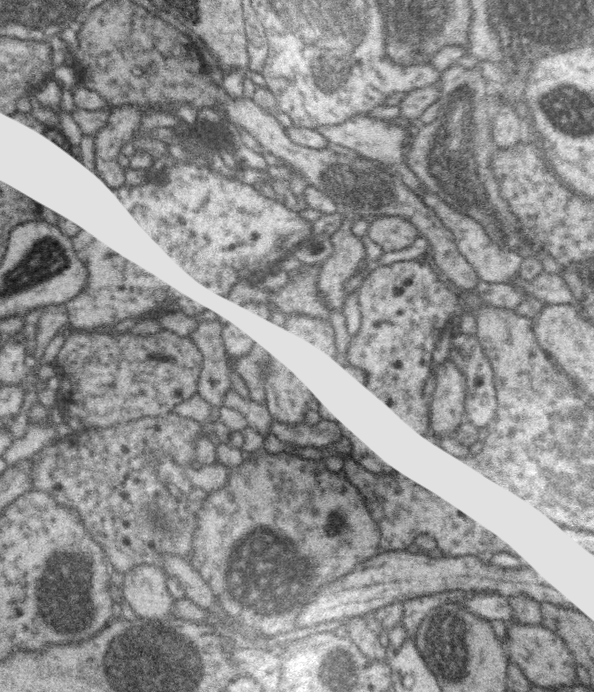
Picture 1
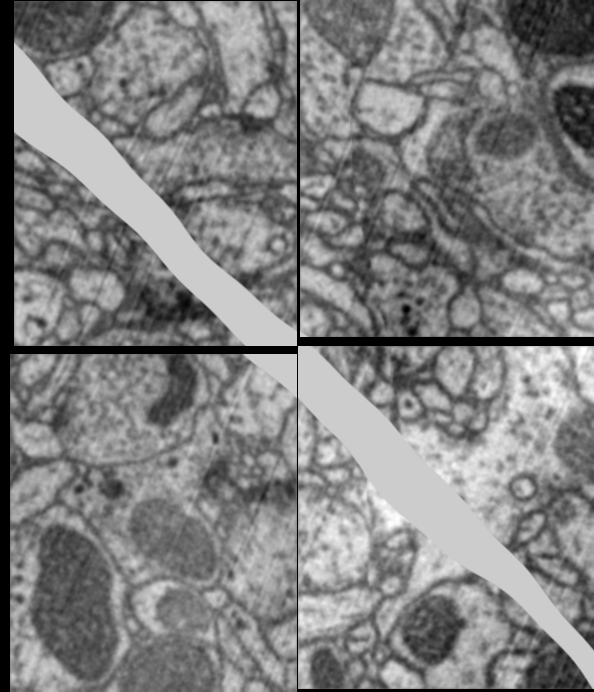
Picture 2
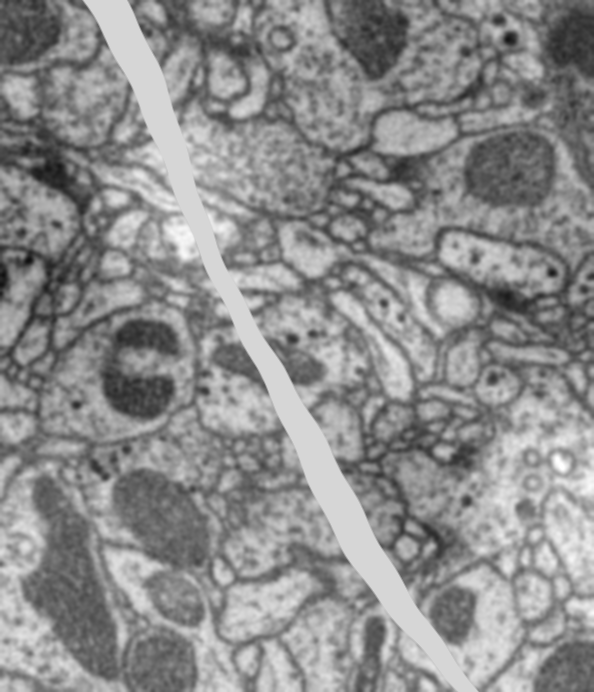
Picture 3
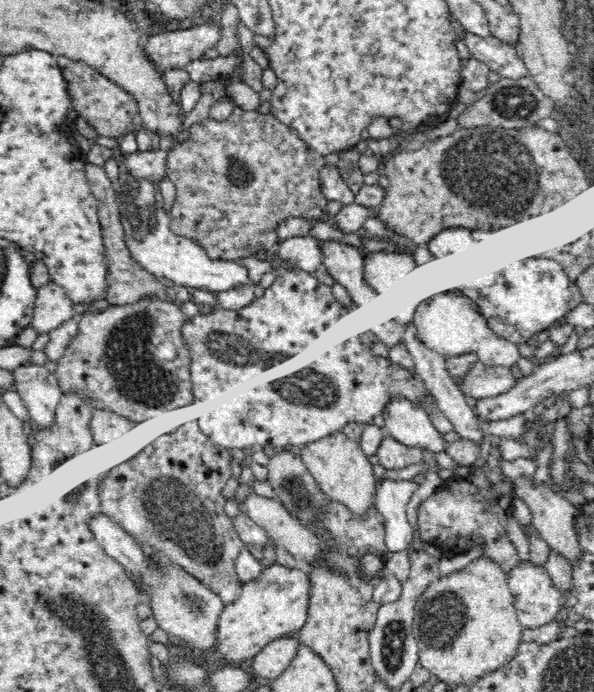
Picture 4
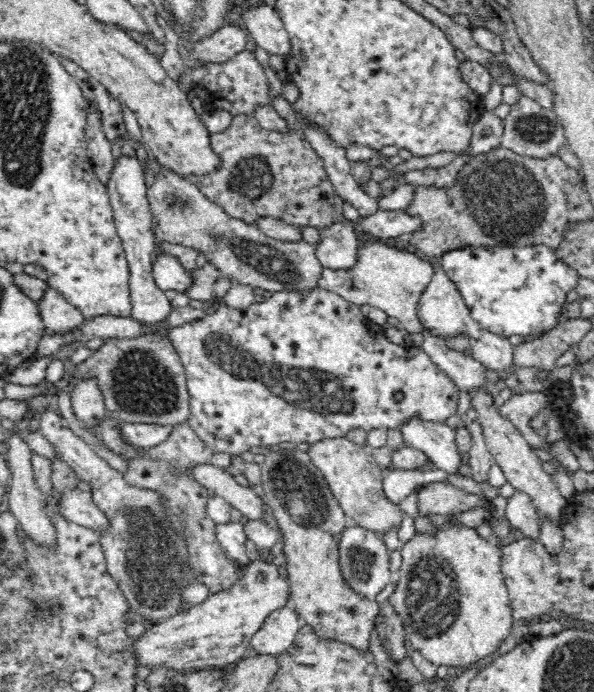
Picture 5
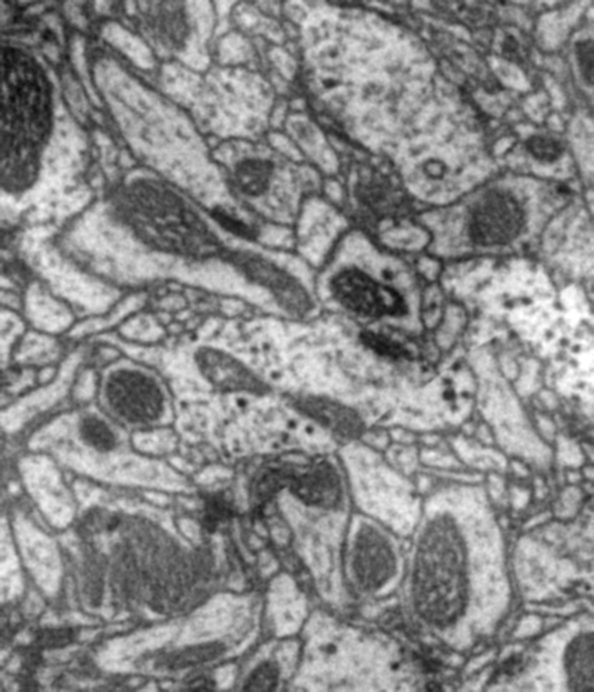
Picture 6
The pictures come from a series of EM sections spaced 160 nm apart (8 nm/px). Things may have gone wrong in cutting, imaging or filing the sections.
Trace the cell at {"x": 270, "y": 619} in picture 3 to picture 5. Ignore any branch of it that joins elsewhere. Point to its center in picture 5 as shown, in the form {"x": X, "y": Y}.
{"x": 217, "y": 633}

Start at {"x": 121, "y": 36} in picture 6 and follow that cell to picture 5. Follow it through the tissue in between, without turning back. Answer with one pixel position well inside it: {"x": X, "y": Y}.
{"x": 105, "y": 5}

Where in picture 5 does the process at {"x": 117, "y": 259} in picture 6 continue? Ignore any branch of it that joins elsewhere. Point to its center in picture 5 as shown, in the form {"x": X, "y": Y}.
{"x": 181, "y": 214}

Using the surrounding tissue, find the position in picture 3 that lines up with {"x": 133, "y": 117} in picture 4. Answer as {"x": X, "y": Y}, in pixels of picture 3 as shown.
{"x": 123, "y": 130}

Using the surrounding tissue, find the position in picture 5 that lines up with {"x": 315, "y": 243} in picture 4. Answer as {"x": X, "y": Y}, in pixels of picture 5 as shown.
{"x": 319, "y": 251}

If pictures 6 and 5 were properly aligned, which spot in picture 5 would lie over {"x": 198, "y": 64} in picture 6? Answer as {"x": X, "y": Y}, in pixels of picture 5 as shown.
{"x": 210, "y": 55}

